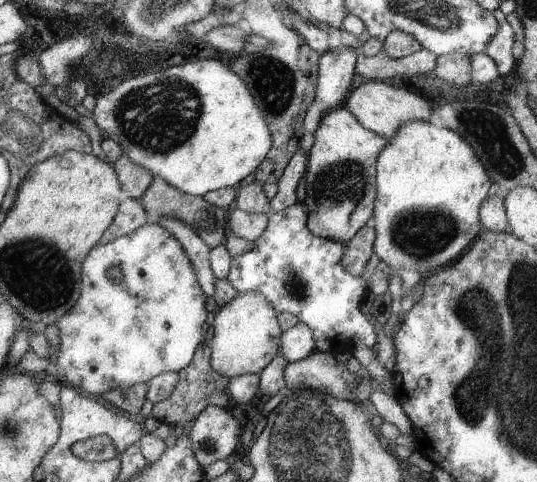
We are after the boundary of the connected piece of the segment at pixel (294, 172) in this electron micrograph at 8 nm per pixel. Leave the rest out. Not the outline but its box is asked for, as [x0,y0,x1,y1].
[269,148,307,214]

